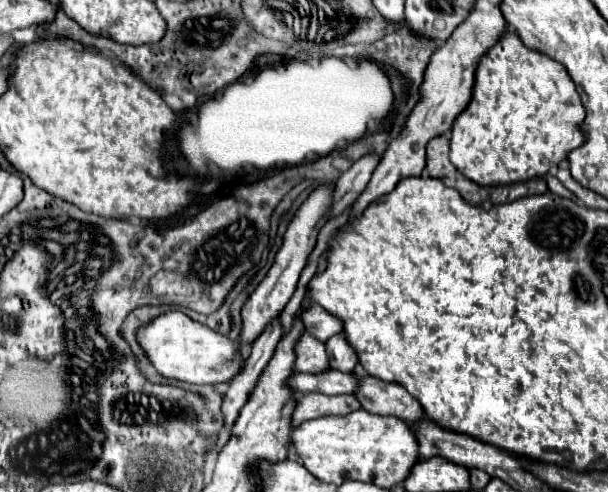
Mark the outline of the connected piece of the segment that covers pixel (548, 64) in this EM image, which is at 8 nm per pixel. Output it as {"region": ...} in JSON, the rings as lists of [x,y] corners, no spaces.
{"region":[[[506,32],[498,46],[492,46],[476,70],[474,94],[466,110],[454,120],[450,132],[450,160],[468,180],[478,186],[508,186],[542,178],[552,166],[568,158],[568,152],[586,142],[582,122],[584,106],[566,68],[544,54],[526,48],[516,34]]]}

